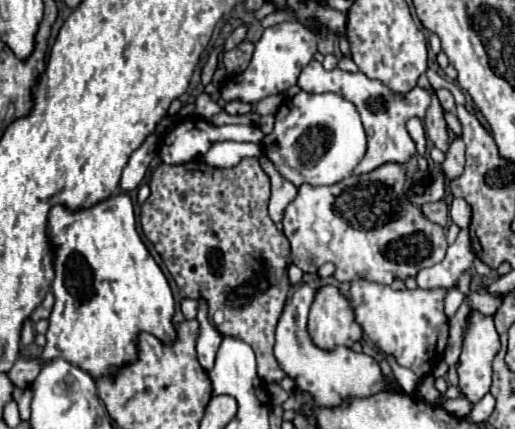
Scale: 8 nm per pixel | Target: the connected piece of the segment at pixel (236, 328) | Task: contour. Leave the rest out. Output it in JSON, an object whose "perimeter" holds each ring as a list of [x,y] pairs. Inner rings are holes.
{"perimeter":[[[195,159],[177,167],[163,163],[153,171],[149,187],[151,195],[141,205],[141,229],[155,245],[165,267],[173,275],[181,297],[205,299],[209,307],[209,319],[213,319],[215,311],[223,311],[223,323],[215,325],[215,329],[221,335],[237,337],[249,343],[257,355],[259,377],[263,381],[279,383],[285,377],[285,371],[273,355],[273,345],[275,327],[289,293],[287,267],[291,265],[291,251],[287,237],[267,215],[269,177],[261,169],[259,159],[243,159],[237,167],[231,169],[209,167],[203,159]]]}

